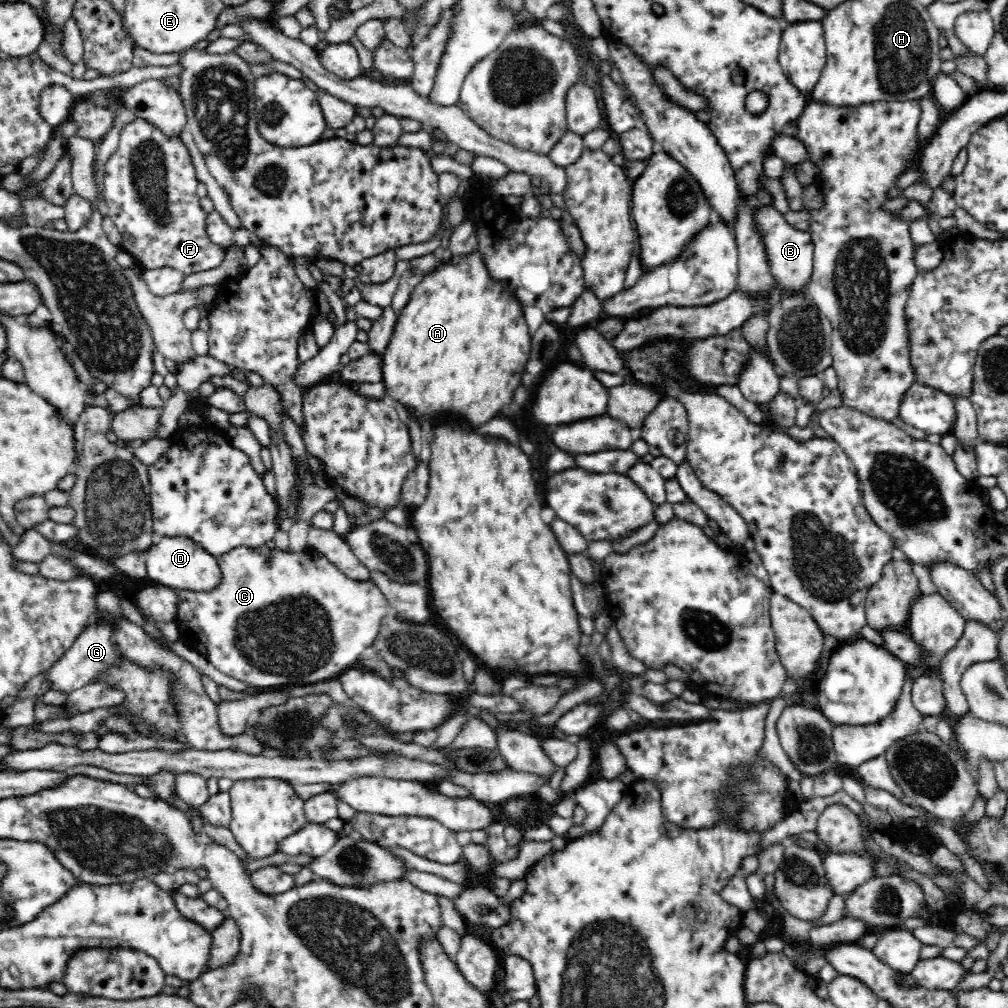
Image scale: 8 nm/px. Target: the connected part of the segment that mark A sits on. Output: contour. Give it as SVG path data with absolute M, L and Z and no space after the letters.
M475 252L470 256L460 256L454 258L447 264L442 263L435 271L428 273L421 278L416 285L414 292L411 294L407 305L397 315L398 320L392 333L392 338L382 354L382 383L384 383L385 392L388 397L402 405L408 412L408 416L418 422L419 426L422 421L429 422L433 426L444 419L456 419L456 421L464 421L472 428L482 426L486 420L494 418L506 404L512 402L514 390L520 384L520 376L524 370L524 364L528 364L528 356L530 356L530 334L528 333L528 324L522 313L523 306L520 301L506 289L500 285L500 281L496 281L490 277L482 256Z

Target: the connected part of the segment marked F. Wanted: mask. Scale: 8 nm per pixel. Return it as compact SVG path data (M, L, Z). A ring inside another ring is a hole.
M136 118L120 131L117 150L104 165L104 197L109 217L122 236L121 248L144 271L170 266L184 274L213 270L223 264L227 249L210 241L206 234L207 214L200 207L196 168L180 136L168 137L146 120Z

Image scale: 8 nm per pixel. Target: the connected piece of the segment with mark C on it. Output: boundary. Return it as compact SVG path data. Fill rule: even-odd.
M262 545L256 548L238 547L230 552L217 556L218 567L220 567L220 584L212 591L178 591L180 606L178 606L178 618L175 622L179 627L179 640L183 640L186 646L200 652L218 671L236 678L251 687L260 688L294 688L306 684L314 684L320 681L338 678L351 666L354 666L360 654L369 652L369 647L376 640L380 631L380 624L384 617L388 616L388 600L384 593L378 589L378 585L371 579L360 581L348 578L339 568L336 568L322 553L315 548L307 546L302 551L274 550Z

